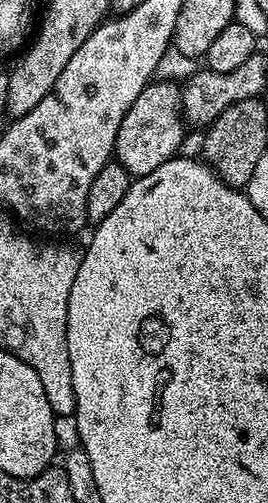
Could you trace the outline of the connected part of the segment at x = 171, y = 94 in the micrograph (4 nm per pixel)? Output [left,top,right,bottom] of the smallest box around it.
[114,80,184,179]

